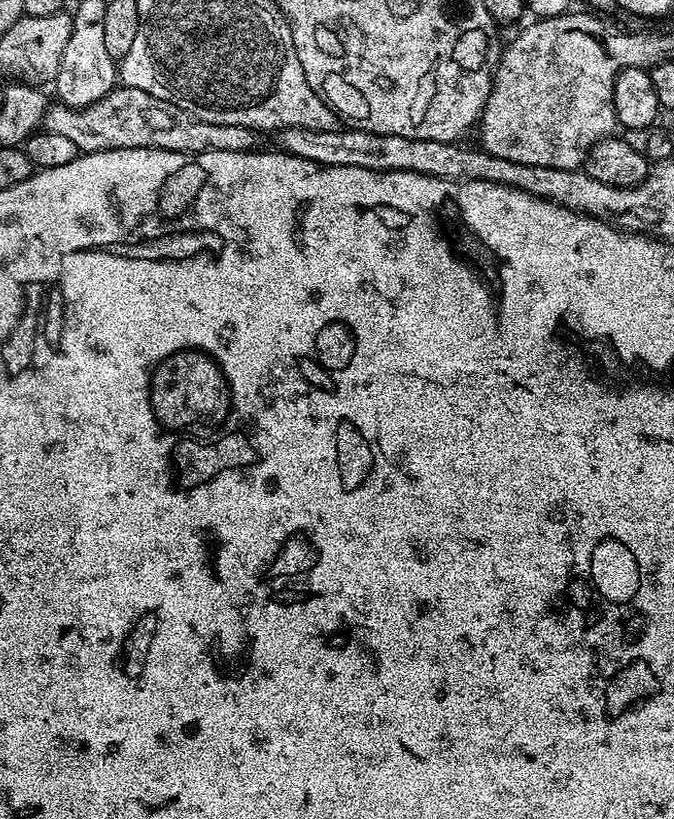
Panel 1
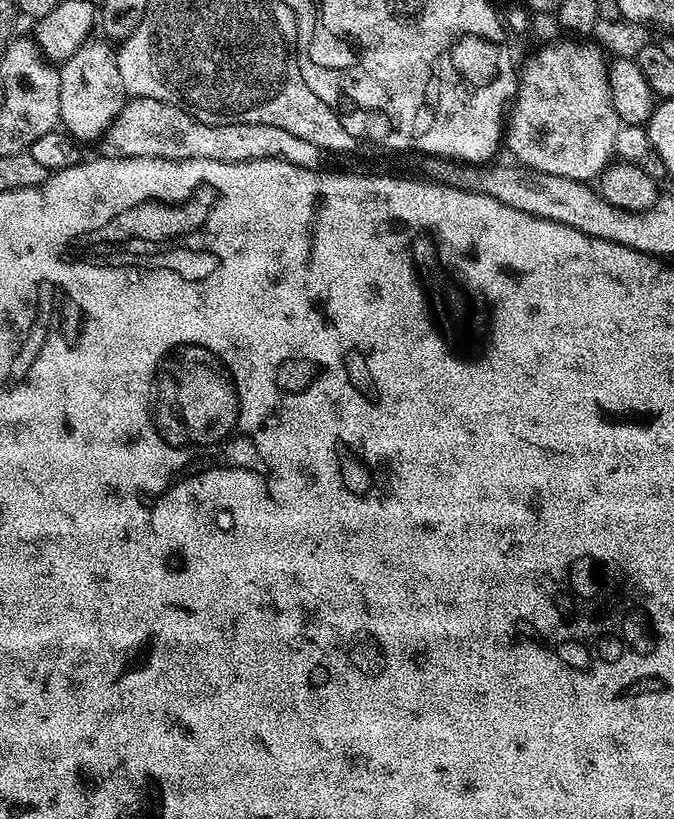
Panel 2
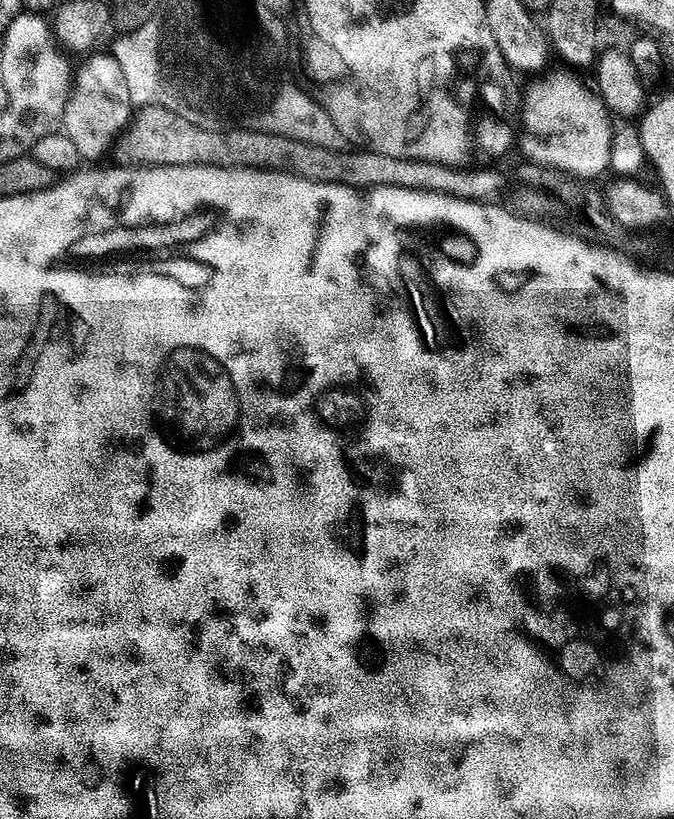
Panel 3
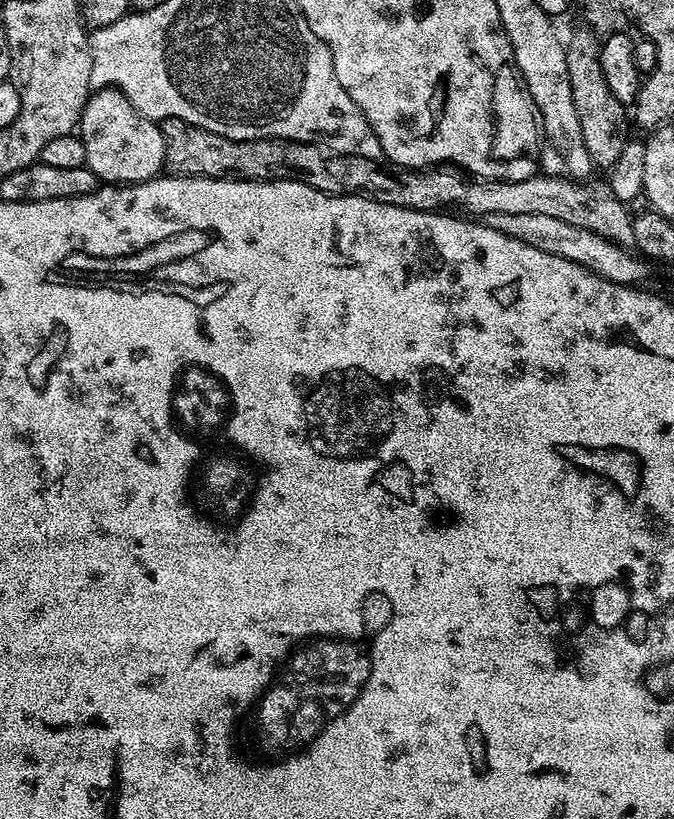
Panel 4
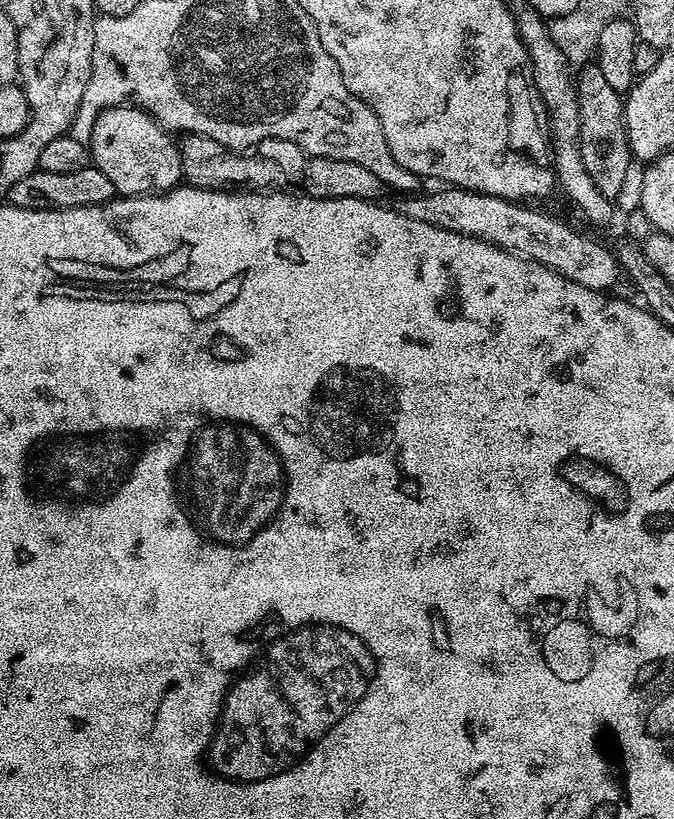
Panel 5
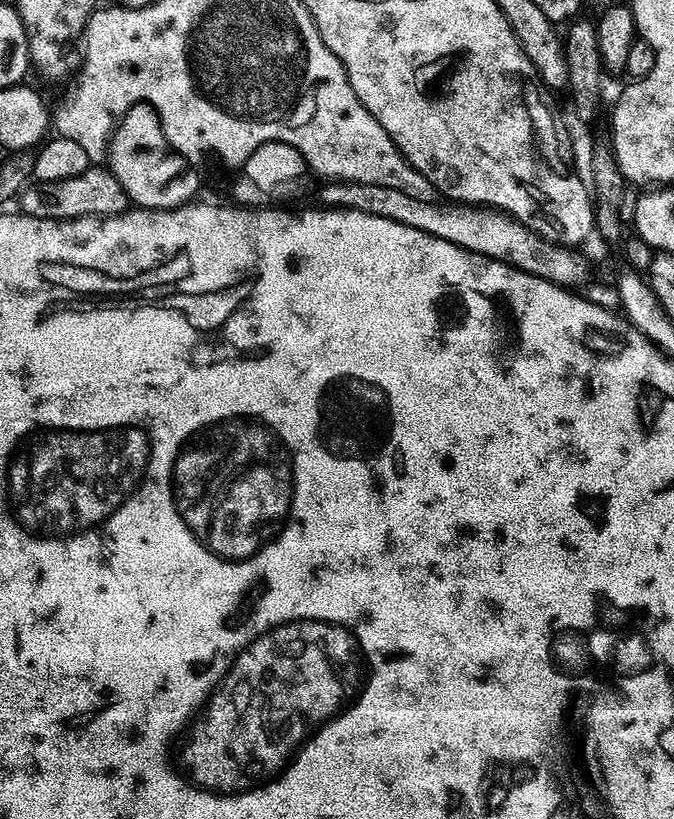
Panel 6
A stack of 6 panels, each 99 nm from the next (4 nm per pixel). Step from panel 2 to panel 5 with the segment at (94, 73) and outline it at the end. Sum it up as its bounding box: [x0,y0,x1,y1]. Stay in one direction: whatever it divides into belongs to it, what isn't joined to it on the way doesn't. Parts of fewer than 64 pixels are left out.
[90,106,184,196]

